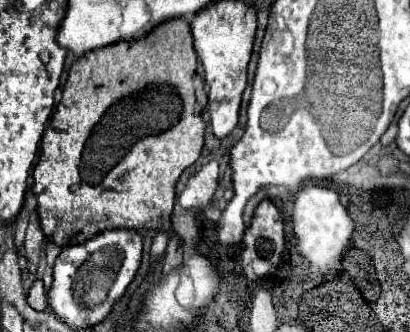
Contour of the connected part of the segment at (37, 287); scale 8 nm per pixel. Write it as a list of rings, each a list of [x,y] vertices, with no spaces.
[[[37,278],[37,280],[31,284],[31,288],[29,288],[29,292],[27,292],[27,302],[29,302],[29,306],[35,308],[35,310],[45,310],[45,286],[43,286],[41,278]]]

